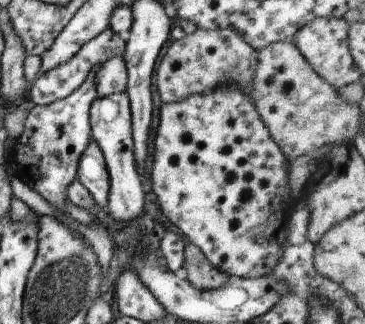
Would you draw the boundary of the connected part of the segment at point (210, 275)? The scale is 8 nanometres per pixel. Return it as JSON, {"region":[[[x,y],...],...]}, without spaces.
{"region":[[[189,242],[184,247],[182,266],[186,271],[186,280],[199,291],[220,288],[229,278],[222,271],[213,267],[203,252]]]}

